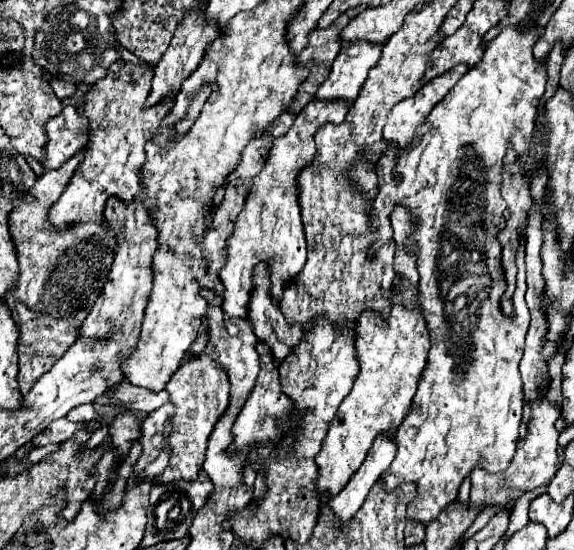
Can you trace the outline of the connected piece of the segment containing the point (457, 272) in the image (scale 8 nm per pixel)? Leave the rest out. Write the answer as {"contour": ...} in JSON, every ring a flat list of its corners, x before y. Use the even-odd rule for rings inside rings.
{"contour":[[504,28,486,48,484,52,484,58,480,60,480,64,476,64,476,68,468,70,464,78,458,80,456,88,452,88,452,92,428,114,426,118,426,124,428,124,428,130,426,134,420,138,418,146,414,146,412,150,404,152,404,156,400,158,400,168,398,172,402,174,402,182,400,184,386,184,378,190,378,198,376,198,376,210,380,208,380,202,394,202,394,204,404,204,408,208,412,208,412,212,416,214,418,218,418,230,416,230,416,236,412,236,412,242,416,240,418,244,418,252,420,252,420,260,418,260,418,272,420,272,420,298,414,296,414,290,410,286,404,284,402,288,402,294,400,294,400,302,402,304,408,304,408,308,414,308,416,302,424,308,424,318,428,320,428,330,432,330,432,348,428,352,428,364,422,372,422,380,418,384,418,390,416,390,416,396,414,396,414,402,412,404,420,404,420,408,410,408,404,422,400,424,398,428,398,434,396,434,396,442,398,442,398,454,396,454,396,460,392,462,392,468,388,472,384,472,382,476,382,486,386,492,392,492,394,488,398,488,400,484,404,482,414,482,416,484,416,490,418,490,418,496,410,502,408,506,408,518,414,520,414,522,420,522,424,526,428,526,430,522,434,522,438,518,438,514,448,506,452,504,456,498,458,498,458,488,462,484,462,480,466,476,472,474,472,470,476,468,484,468,492,474,502,474,506,472,508,464,512,462,512,456,516,452,516,440,518,440,518,426,520,426,520,418,522,418,522,380,520,380,520,370,518,370,518,364,522,360,522,350,524,350,524,338,526,338,526,330,530,326,530,312,528,312,528,306,526,306,526,300,524,300,524,294,526,294,526,266,524,266,524,246,526,242,522,240,520,242,520,248,516,252,516,266,520,268,518,270,518,282,516,282,516,292,514,292,514,316,508,316,502,312,500,308,500,302,502,302,502,296,506,292,506,274,504,274,504,268,502,268,502,244,498,240,498,232,504,228,506,224,506,218,504,218,504,210,506,210,506,204,504,204,504,198,500,194,500,186,502,186,502,174,504,174,504,156,506,156,506,150,514,148,514,152,520,154,520,164,524,166,526,160,528,160,528,148,530,148,530,142,532,142,532,136,534,136,534,122,536,122,536,106,540,104,540,98,544,94,544,86,546,86,546,68,540,68,540,64,536,64,534,56,532,56,532,44,534,40,540,36,540,32,520,32,518,28]]}

